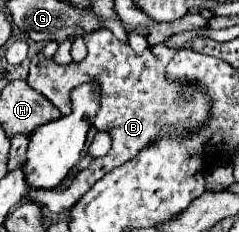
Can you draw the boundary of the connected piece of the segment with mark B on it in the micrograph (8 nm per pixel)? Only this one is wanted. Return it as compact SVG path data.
M107 28L89 34L85 38L89 54L81 62L57 64L53 58L45 58L37 52L29 64L27 84L43 94L59 112L65 116L71 110L71 90L83 82L97 82L101 88L99 110L93 118L93 126L99 132L109 132L111 150L107 156L93 160L87 170L81 170L67 190L33 190L30 189L26 199L45 204L55 214L69 212L79 198L107 172L113 168L133 160L153 138L157 138L157 130L163 126L175 126L175 130L197 130L197 122L205 122L209 116L209 102L205 102L205 94L201 90L191 90L193 86L173 86L169 78L165 78L165 70L169 60L179 48L171 48L165 42L147 48L141 54L135 54L129 44L119 42Z

